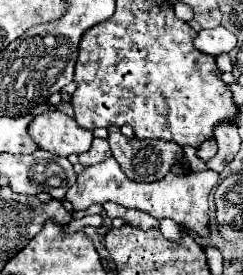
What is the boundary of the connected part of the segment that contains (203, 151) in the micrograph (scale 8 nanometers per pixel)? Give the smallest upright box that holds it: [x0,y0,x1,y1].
[198,137,216,161]

